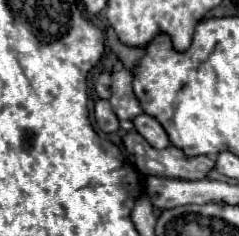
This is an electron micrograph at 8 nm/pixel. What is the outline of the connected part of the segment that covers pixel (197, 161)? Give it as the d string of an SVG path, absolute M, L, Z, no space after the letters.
M128 132L122 139L124 149L135 158L135 166L146 171L147 176L174 177L174 179L204 179L214 161L206 155L188 157L182 149L170 145L166 149L154 149L146 139L136 133Z

